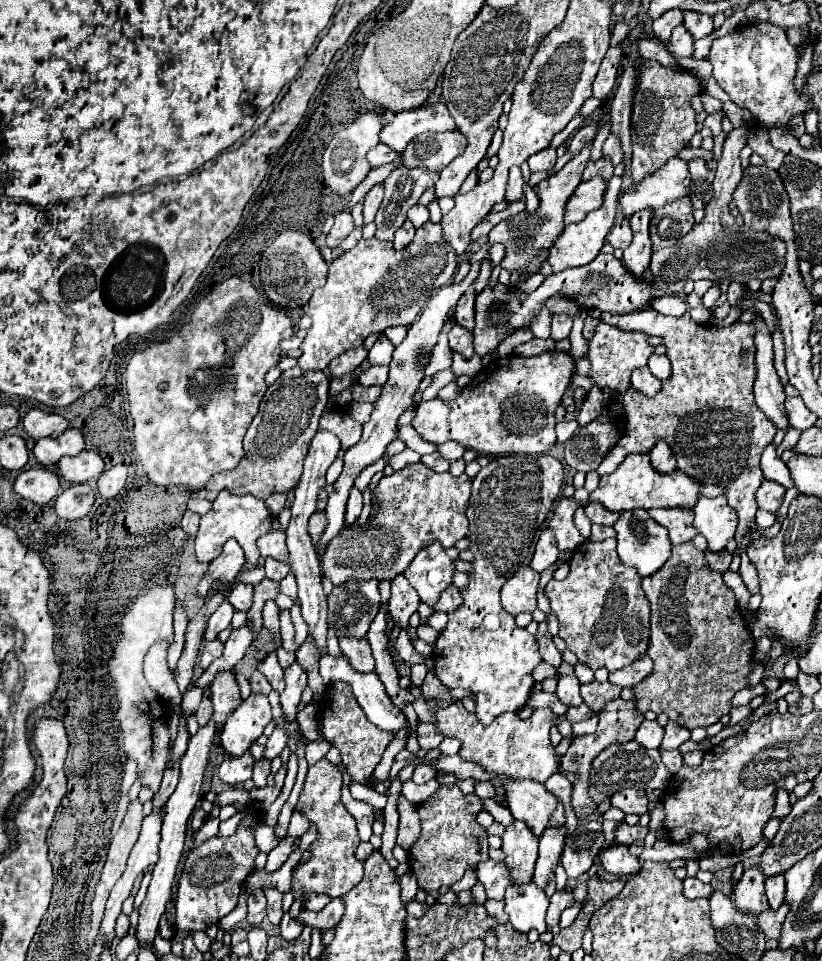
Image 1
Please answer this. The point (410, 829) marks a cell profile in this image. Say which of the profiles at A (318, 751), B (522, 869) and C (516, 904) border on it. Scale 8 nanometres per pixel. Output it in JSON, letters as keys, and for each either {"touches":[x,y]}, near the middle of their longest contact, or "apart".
{"A":"apart","B":"apart","C":"apart"}

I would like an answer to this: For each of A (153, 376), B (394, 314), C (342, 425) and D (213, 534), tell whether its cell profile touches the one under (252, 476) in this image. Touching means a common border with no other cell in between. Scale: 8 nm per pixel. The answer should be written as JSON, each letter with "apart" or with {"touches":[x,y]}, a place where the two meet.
{"A":{"touches":[242,443]},"B":{"touches":[310,370]},"C":{"touches":[320,418]},"D":{"touches":[238,494]}}

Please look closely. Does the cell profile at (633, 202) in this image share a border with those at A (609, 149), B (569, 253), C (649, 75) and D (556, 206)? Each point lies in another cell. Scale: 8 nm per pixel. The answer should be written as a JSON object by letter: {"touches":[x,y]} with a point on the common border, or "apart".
{"A":"apart","B":{"touches":[618,200]},"C":{"touches":[655,171]},"D":"apart"}

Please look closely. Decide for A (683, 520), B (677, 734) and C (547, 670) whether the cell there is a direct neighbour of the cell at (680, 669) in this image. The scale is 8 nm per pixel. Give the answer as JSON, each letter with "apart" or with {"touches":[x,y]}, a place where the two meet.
{"A":{"touches":[682,543]},"B":{"touches":[680,724]},"C":"apart"}

